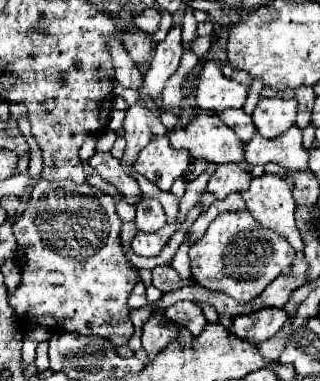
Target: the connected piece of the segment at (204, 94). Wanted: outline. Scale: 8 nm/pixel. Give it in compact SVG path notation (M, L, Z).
M206 62L196 82L196 102L210 112L222 112L228 108L242 108L248 98L250 86L222 76L222 70L214 62Z

